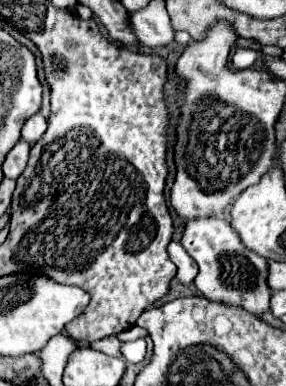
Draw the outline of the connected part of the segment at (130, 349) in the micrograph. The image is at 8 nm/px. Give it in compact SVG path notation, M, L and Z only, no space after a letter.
M136 339L136 341L124 342L121 347L123 358L130 363L142 362L147 354L147 344L144 339Z

